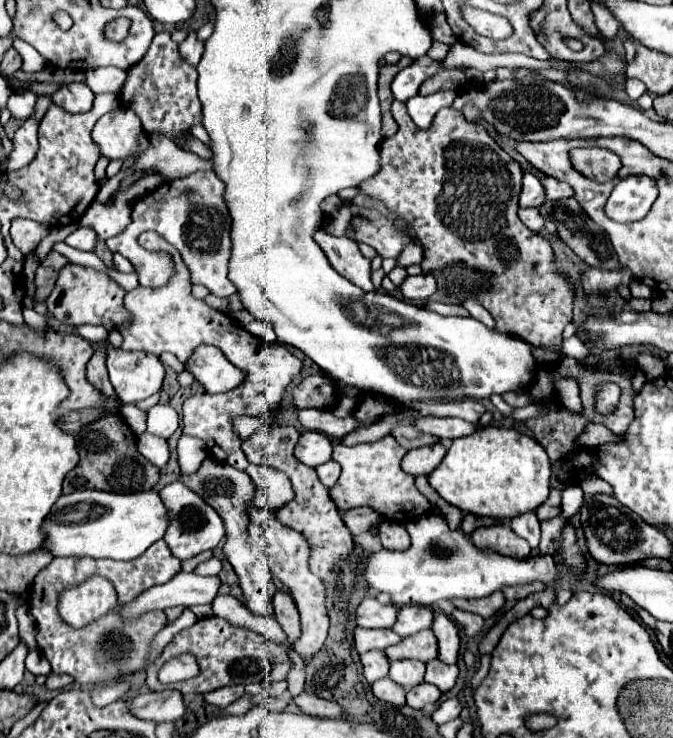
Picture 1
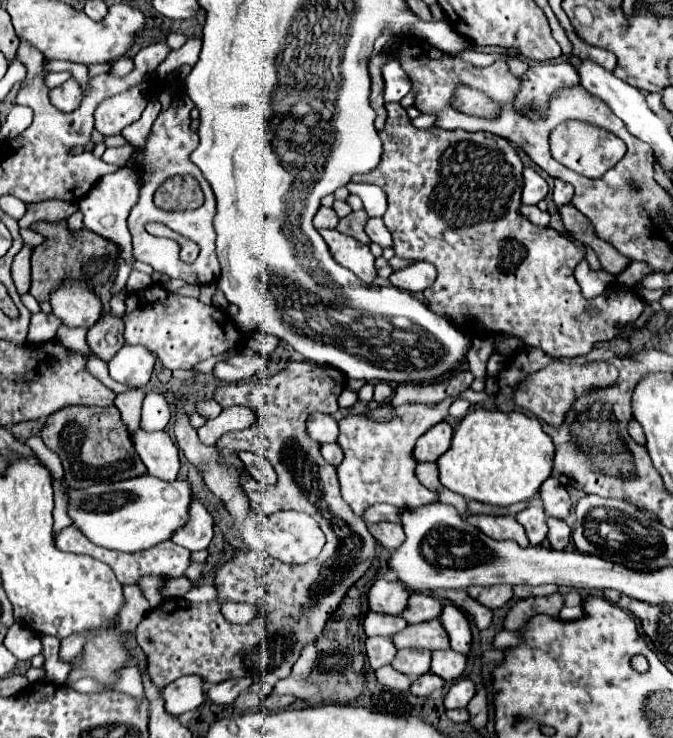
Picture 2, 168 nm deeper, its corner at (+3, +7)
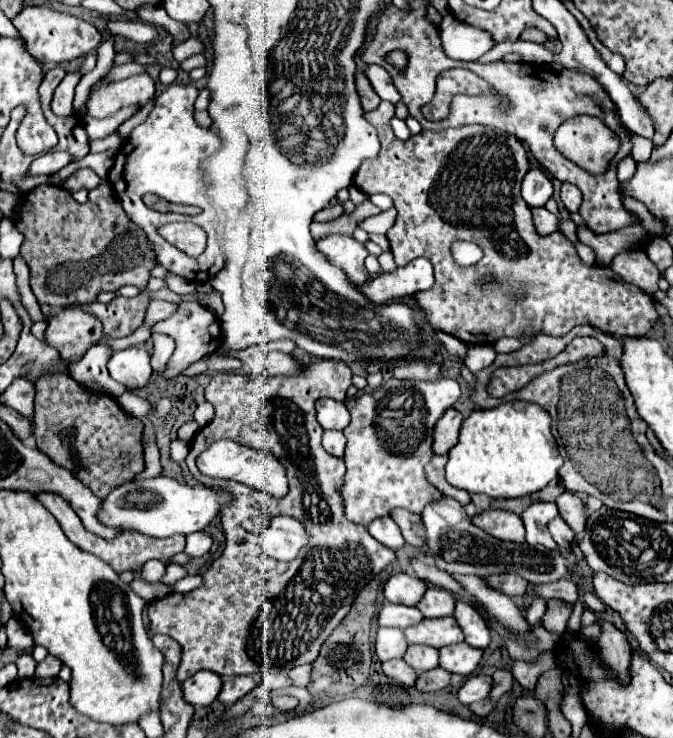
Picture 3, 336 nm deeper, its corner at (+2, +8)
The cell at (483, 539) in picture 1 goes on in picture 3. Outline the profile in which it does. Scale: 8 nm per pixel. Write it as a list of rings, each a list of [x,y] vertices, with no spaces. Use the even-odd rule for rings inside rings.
[[[485,510],[471,518],[475,526],[487,530],[487,534],[495,534],[495,538],[525,542],[525,528],[517,514],[507,510]]]

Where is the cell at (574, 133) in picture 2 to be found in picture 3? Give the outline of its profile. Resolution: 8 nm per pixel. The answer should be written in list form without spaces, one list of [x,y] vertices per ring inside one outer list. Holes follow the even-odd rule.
[[[575,116],[565,120],[555,136],[553,136],[553,144],[565,158],[571,160],[587,170],[589,174],[603,174],[609,168],[609,162],[613,160],[613,156],[619,152],[619,138],[617,134],[601,120],[595,116]]]

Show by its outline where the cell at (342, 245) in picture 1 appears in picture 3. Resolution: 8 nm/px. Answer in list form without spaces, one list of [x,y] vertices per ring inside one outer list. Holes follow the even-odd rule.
[[[331,234],[317,240],[317,248],[339,268],[347,272],[347,276],[355,284],[365,284],[371,276],[365,268],[365,258],[369,256],[365,244],[357,242],[353,236]]]

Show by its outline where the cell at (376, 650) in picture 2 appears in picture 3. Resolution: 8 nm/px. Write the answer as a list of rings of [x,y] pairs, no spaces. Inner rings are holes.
[[[379,628],[377,640],[375,640],[375,654],[379,662],[401,658],[407,650],[407,642],[403,638],[403,632],[399,628]]]

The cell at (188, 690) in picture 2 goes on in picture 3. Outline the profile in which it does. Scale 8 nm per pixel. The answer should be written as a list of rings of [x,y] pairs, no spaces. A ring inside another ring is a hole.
[[[201,670],[195,676],[187,678],[181,686],[183,690],[183,700],[191,706],[209,706],[219,690],[221,690],[221,678],[215,672]]]

